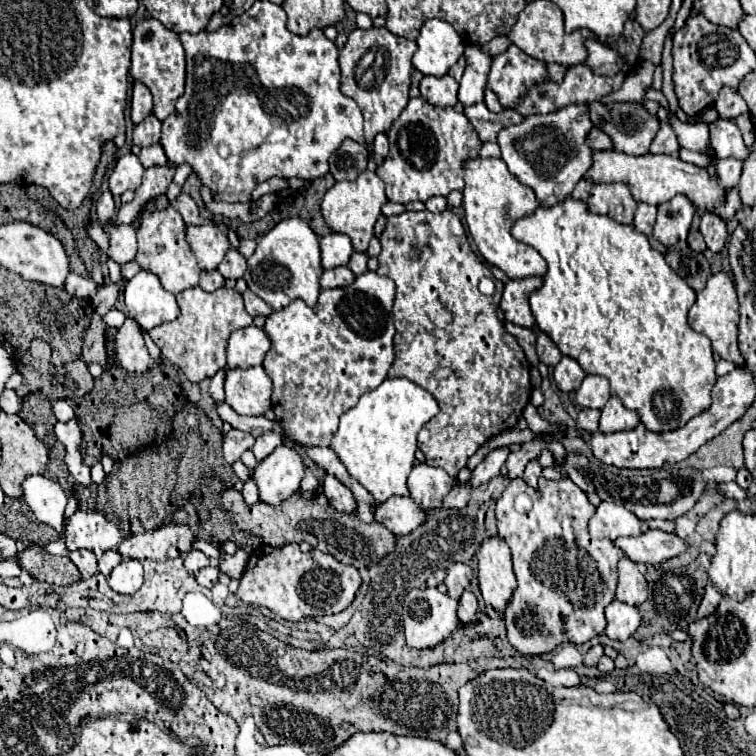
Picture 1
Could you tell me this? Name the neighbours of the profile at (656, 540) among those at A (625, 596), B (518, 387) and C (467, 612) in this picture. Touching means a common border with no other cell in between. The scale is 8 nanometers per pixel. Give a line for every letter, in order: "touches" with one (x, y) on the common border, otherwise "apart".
A: touches (630, 559)
B: apart
C: apart

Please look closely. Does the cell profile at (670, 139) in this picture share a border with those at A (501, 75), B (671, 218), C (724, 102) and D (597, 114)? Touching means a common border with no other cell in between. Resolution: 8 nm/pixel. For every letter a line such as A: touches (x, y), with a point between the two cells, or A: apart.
A: apart
B: apart
C: apart
D: touches (654, 136)

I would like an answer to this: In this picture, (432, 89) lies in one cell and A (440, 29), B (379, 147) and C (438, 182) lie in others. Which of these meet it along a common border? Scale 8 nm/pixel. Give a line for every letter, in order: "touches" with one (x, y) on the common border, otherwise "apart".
A: touches (435, 75)
B: apart
C: touches (433, 103)

